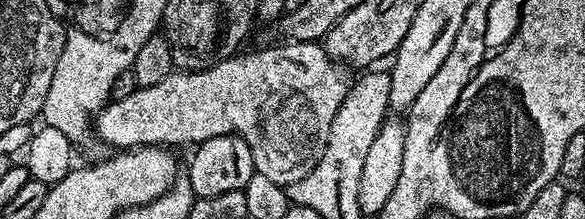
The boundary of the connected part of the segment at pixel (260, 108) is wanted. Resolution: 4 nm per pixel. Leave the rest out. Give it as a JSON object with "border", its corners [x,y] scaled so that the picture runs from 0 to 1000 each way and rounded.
{"border":[[[492,183],[484,201],[487,210],[458,210],[453,228],[441,233],[439,247],[417,247],[419,237],[410,237],[395,265],[369,283],[364,301],[354,301],[350,320],[296,329],[284,347],[284,365],[270,365],[270,384],[241,393],[229,420],[222,420],[222,438],[209,438],[209,457],[190,457],[164,525],[161,543],[161,612],[164,594],[166,621],[181,662],[198,667],[191,676],[224,676],[229,667],[303,676],[301,667],[321,662],[321,671],[326,671],[330,658],[359,639],[366,621],[405,612],[409,630],[421,639],[421,658],[427,676],[427,712],[434,712],[438,790],[455,804],[460,822],[468,822],[468,840],[491,858],[496,840],[503,840],[509,822],[521,813],[540,763],[544,731],[550,731],[550,712],[557,694],[557,658],[564,639],[564,566],[571,548],[571,530],[578,530],[578,493],[585,493],[585,457],[591,457],[598,352],[595,356],[593,338],[597,324],[583,288],[576,283],[574,269],[566,265],[547,192],[503,192]]]}

